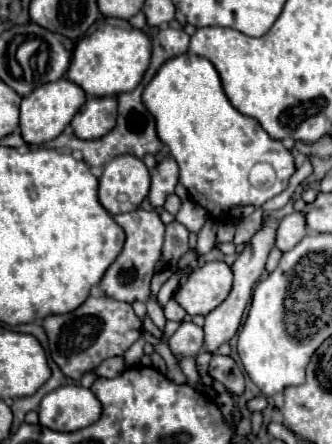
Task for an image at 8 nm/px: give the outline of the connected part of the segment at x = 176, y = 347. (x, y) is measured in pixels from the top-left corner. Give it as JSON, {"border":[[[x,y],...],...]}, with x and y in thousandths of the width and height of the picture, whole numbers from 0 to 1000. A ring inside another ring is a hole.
{"border":[[[548,723],[536,745],[506,764],[506,777],[518,800],[542,818],[554,804],[584,804],[596,791],[608,791],[614,750],[578,723]]]}

